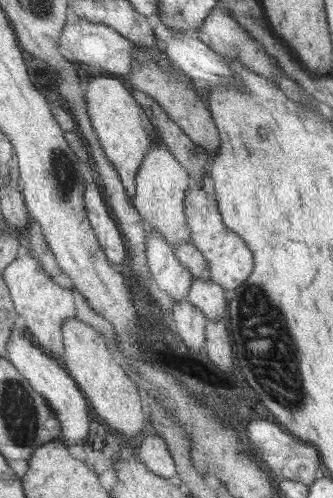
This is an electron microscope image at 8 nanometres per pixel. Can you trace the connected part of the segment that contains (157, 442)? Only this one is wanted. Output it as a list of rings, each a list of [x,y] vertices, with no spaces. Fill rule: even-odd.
[[[153,432],[153,438],[147,438],[141,444],[139,456],[141,456],[141,462],[145,466],[149,466],[149,470],[153,470],[157,476],[163,476],[163,478],[179,476],[177,462],[175,462],[175,458],[169,450],[169,444],[163,436],[157,438],[157,434]]]

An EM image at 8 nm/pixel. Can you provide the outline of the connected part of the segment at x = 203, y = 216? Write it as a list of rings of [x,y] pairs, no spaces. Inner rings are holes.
[[[193,186],[187,194],[187,216],[189,216],[189,226],[193,228],[193,244],[209,260],[209,268],[211,268],[211,276],[213,276],[211,280],[217,282],[225,292],[231,294],[253,272],[253,252],[249,250],[249,246],[245,244],[245,240],[241,236],[237,236],[233,230],[229,230],[223,224],[223,218],[217,208],[217,200],[213,200],[199,186]]]

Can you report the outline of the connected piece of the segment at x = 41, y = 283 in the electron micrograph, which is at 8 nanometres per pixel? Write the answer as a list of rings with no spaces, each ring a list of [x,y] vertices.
[[[33,254],[19,256],[7,270],[5,280],[9,284],[9,290],[13,294],[17,314],[27,322],[25,330],[33,336],[33,342],[45,350],[45,354],[53,356],[55,360],[63,362],[65,356],[65,332],[63,326],[67,320],[75,318],[77,304],[75,304],[75,290],[67,290],[63,286],[57,286],[53,282],[53,276],[45,270],[41,260],[37,260]]]

